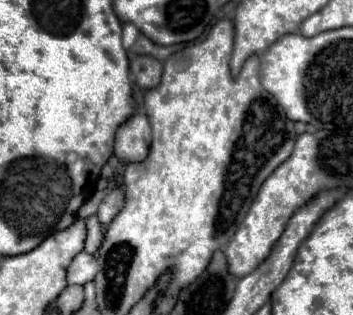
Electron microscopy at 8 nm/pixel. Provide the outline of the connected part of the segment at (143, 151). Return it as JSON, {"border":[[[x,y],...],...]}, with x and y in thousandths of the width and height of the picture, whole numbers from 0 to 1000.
{"border":[[[380,359],[329,416],[329,498],[368,511],[402,511],[425,473],[425,390],[408,359]]]}

